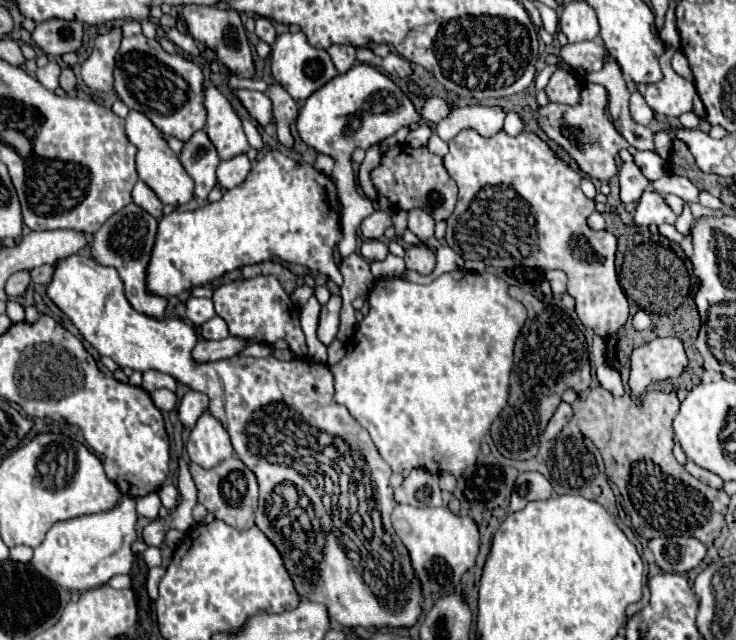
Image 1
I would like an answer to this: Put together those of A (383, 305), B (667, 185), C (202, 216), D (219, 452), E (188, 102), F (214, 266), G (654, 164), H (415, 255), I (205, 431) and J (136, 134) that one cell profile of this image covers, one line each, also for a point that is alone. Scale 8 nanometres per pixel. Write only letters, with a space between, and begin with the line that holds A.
A
B
C F
D I
E
G
H
J

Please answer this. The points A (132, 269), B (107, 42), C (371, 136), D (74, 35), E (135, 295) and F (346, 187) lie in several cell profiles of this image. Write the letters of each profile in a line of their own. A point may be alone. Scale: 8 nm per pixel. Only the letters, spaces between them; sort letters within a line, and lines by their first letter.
A E
B
C F
D

